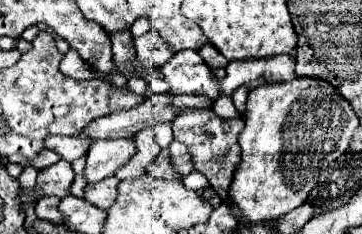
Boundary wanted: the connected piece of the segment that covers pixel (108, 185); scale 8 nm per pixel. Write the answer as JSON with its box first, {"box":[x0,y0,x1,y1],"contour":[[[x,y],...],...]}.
{"box":[85,176,119,210],"contour":[[[111,176],[93,186],[85,186],[85,200],[103,210],[109,210],[113,206],[113,202],[117,200],[117,184],[119,184],[119,180],[115,176]]]}

